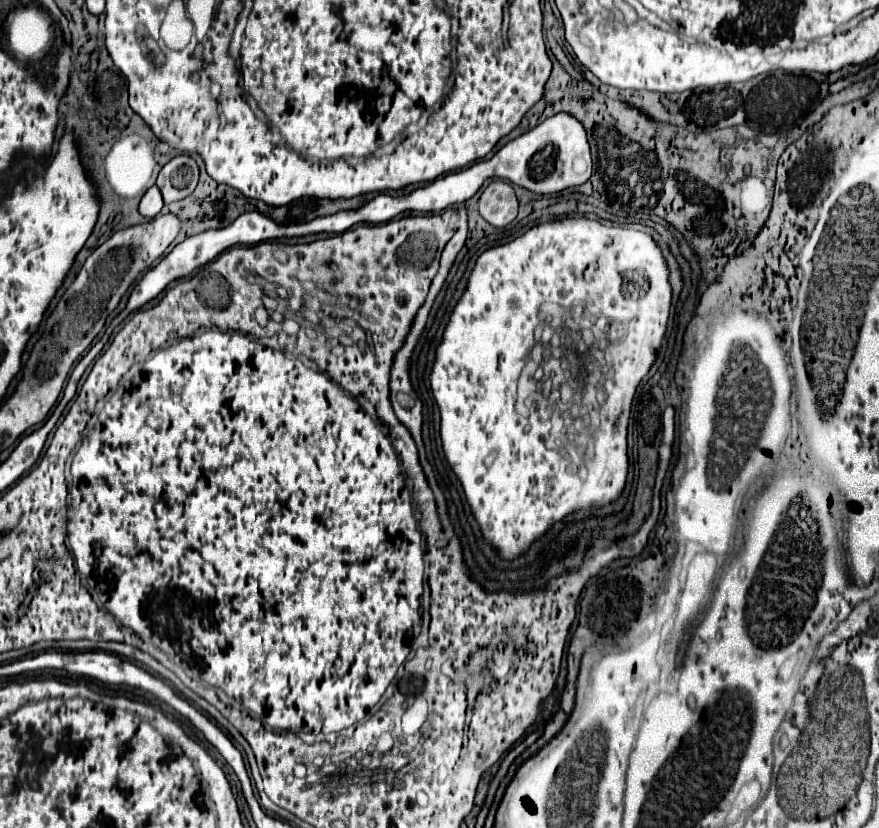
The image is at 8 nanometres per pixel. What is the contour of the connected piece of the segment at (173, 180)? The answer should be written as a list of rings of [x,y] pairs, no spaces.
[[[189,154],[175,156],[161,168],[157,176],[157,186],[163,194],[165,204],[187,198],[195,190],[197,182],[199,182],[199,166],[195,158]]]

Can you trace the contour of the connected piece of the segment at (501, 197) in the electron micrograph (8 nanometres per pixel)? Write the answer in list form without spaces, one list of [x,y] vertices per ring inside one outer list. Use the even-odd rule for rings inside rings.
[[[503,180],[491,182],[479,198],[479,214],[495,228],[505,228],[517,216],[517,196],[511,184]]]

